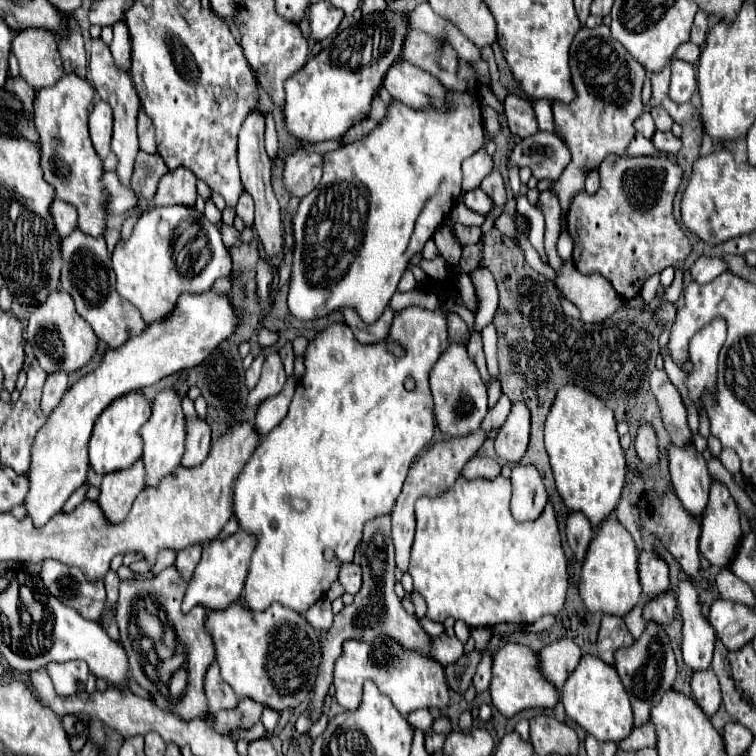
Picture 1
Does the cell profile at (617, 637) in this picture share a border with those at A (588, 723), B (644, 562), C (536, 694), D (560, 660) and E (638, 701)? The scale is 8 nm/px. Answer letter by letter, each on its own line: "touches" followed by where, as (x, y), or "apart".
A: touches (605, 662)
B: apart
C: apart
D: apart
E: touches (620, 648)

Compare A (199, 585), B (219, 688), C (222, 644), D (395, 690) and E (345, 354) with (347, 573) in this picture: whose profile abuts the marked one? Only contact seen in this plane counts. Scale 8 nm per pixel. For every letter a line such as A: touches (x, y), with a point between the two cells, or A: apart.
A: apart
B: apart
C: apart
D: apart
E: touches (338, 569)

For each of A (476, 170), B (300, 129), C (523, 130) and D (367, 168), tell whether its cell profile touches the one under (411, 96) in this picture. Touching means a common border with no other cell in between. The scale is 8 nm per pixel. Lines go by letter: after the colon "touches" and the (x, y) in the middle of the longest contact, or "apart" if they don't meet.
A: apart
B: touches (387, 69)
C: apart
D: touches (417, 108)

